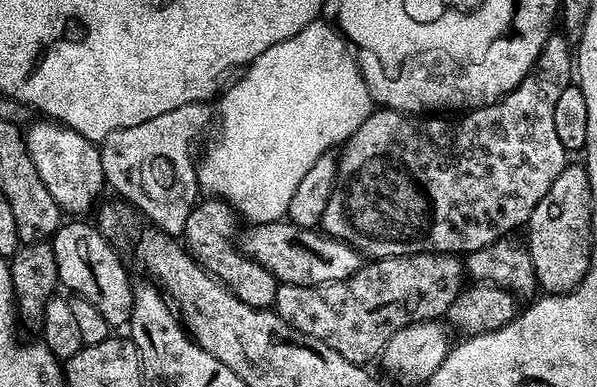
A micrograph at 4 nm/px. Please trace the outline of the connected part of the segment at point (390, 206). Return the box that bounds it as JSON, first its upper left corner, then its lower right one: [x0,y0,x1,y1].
[320,33,574,260]

